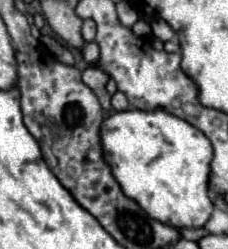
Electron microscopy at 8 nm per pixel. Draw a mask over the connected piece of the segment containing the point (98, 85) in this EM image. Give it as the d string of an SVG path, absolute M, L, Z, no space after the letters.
M88 67L84 73L82 73L82 81L94 91L94 95L98 97L100 105L104 109L110 109L110 93L106 91L106 81L108 81L108 75L96 67Z

